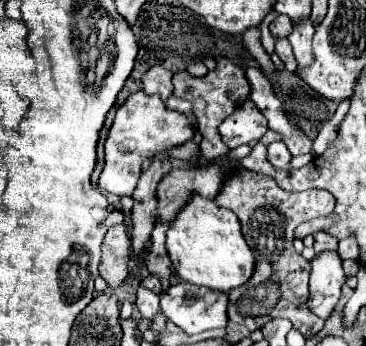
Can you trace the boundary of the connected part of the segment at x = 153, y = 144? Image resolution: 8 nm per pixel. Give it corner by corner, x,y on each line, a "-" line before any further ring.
153,65
143,77
143,91
135,91
127,97
127,101
117,109
115,119
107,131
107,141
105,141
105,167
99,177
99,189
111,193
111,195
131,195
139,173
141,165
145,159
153,157
159,151
165,151
173,145
181,145
187,139
193,137
191,123
185,115
167,109
163,101
173,93
173,83
171,83
171,71
167,71
161,65

